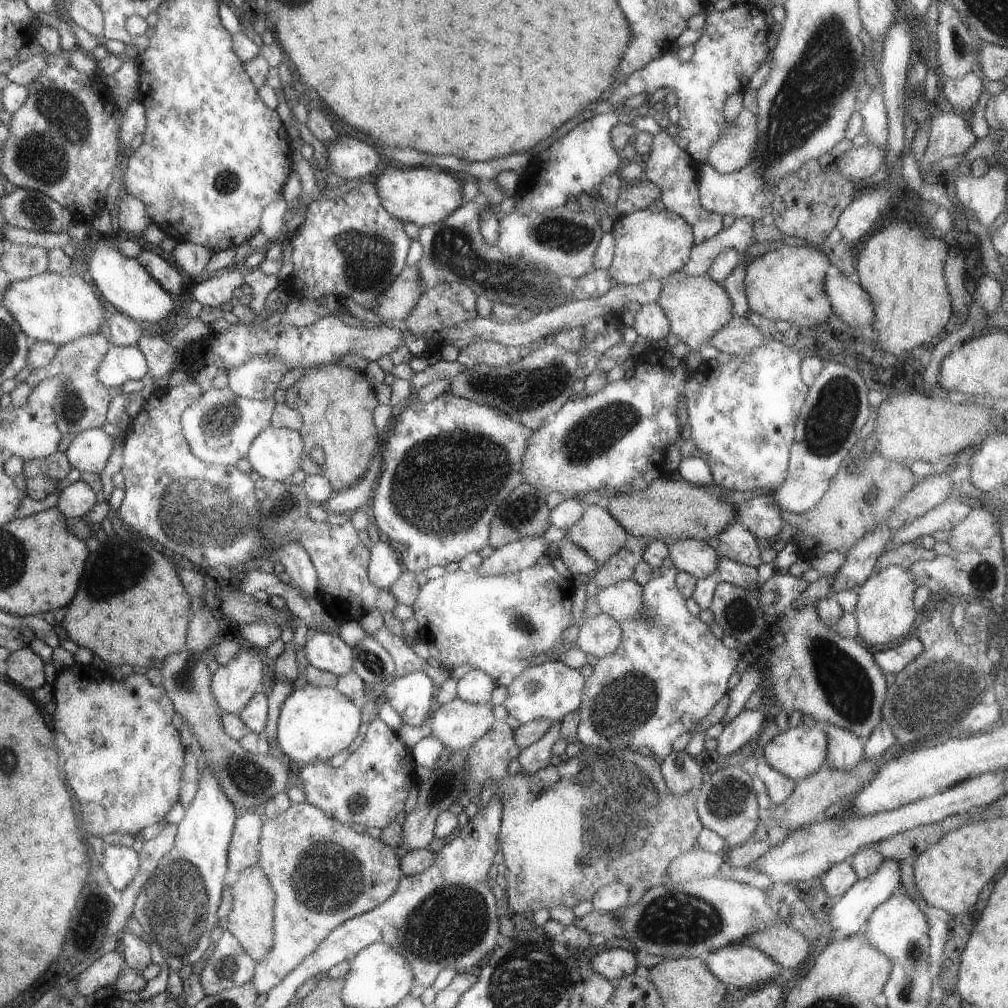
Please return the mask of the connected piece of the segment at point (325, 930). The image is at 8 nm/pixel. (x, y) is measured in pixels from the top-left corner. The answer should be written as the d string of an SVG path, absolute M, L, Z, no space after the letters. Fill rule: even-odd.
M307 804L291 806L262 824L256 863L268 878L274 892L272 910L272 945L269 952L255 964L250 985L257 994L265 994L301 959L304 959L338 924L375 908L395 892L402 877L400 853L397 849L374 839L363 830L349 828L321 810Z

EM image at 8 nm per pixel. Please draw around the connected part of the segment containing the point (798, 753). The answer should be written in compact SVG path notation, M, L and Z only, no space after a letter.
M819 721L809 726L801 723L794 728L786 728L760 749L760 756L778 773L792 781L812 775L821 765L824 765L826 751L825 725Z

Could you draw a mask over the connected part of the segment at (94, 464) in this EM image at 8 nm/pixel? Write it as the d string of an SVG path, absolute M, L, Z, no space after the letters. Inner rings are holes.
M101 427L88 428L75 433L64 453L67 462L80 473L99 473L114 442Z

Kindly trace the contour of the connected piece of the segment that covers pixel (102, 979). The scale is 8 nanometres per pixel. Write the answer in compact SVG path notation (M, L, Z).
M108 951L98 960L83 969L77 976L75 988L81 996L93 996L96 990L112 987L115 977L124 966L122 954Z

